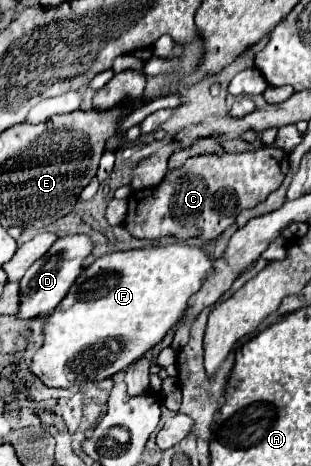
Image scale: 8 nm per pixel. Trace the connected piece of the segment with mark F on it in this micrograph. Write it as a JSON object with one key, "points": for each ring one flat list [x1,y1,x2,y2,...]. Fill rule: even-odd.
{"points":[[188,243,114,251,96,259,48,317,44,345,30,371,48,387,76,389,124,371,180,323,190,297,212,273,214,259]]}

